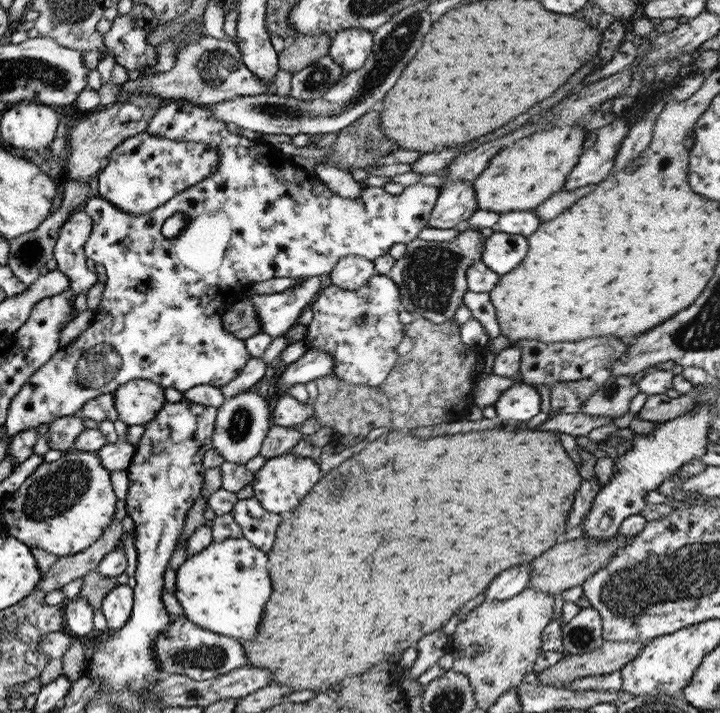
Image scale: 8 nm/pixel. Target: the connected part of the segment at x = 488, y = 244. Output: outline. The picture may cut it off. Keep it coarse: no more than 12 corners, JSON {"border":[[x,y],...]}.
{"border":[[494,231],[483,244],[483,263],[499,275],[513,271],[529,241]]}

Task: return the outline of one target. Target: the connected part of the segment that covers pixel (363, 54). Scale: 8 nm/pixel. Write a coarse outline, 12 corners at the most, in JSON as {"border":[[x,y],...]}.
{"border":[[349,28],[332,37],[329,55],[343,70],[360,69],[372,31]]}

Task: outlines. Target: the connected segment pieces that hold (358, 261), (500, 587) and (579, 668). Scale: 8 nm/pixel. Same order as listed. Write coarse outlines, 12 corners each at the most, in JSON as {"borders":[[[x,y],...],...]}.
{"borders":[[[345,256],[330,271],[330,282],[358,290],[374,275],[373,261]],[[529,564],[502,572],[484,592],[486,601],[516,596],[530,586]],[[605,641],[536,672],[542,685],[620,671],[644,641]]]}

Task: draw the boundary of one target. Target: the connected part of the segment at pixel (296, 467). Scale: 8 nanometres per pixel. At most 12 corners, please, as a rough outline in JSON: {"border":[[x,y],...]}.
{"border":[[291,452],[255,472],[262,508],[288,516],[324,476]]}

